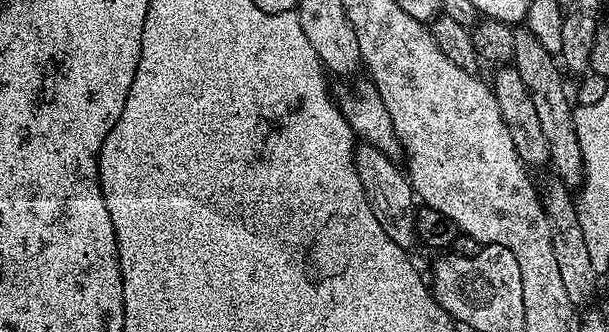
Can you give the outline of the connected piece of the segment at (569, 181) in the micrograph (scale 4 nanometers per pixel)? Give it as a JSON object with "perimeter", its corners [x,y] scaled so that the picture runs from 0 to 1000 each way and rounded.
{"perimeter":[[[865,90],[844,93],[844,163],[841,193],[857,223],[857,247],[864,247],[864,271],[870,271],[870,295],[883,340],[883,358],[903,452],[903,506],[931,566],[946,572],[959,548],[959,491],[956,446],[949,440],[949,404],[943,392],[943,313],[936,277],[926,268],[926,241],[920,232],[921,196],[915,172],[890,151],[890,127],[877,114]]]}

